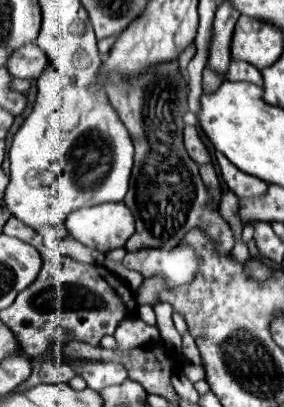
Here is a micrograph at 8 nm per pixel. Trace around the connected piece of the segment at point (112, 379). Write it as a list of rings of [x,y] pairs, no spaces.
[[[88,363],[80,369],[80,377],[84,377],[84,381],[88,383],[90,389],[102,391],[104,387],[122,383],[128,375],[126,375],[124,367],[120,367],[116,363]]]

